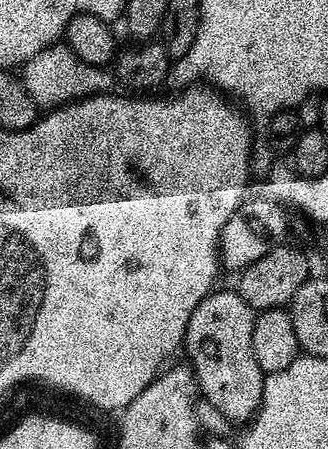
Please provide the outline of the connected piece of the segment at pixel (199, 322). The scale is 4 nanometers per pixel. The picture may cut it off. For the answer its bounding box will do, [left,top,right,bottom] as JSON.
[184,288,265,424]

